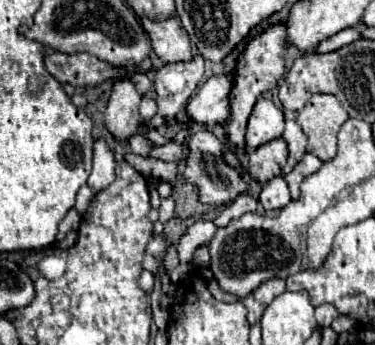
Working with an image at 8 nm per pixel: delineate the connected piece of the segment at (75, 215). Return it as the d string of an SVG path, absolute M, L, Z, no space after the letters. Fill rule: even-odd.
M73 207L70 209L66 217L60 222L58 226L58 234L56 236L56 242L60 242L64 239L68 232L72 229L78 230L81 221L81 216Z

